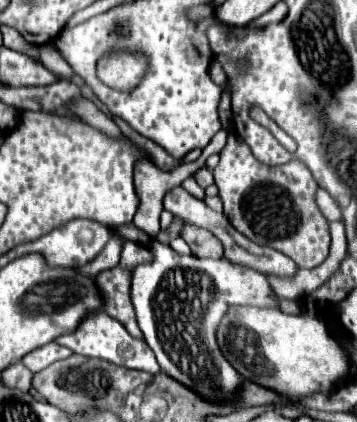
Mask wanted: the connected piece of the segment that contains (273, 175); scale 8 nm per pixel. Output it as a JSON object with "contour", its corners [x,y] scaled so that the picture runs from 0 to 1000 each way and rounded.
{"contour":[[[644,318],[633,346],[616,360],[616,384],[594,408],[599,408],[605,441],[616,450],[616,469],[627,479],[627,507],[667,550],[678,550],[717,578],[756,583],[801,602],[807,611],[829,621],[835,635],[885,635],[891,626],[913,616],[919,592],[924,592],[919,521],[896,507],[880,479],[880,455],[891,436],[874,422],[868,403],[840,379],[818,379],[790,393],[745,393],[706,370],[695,341],[667,318]]]}

